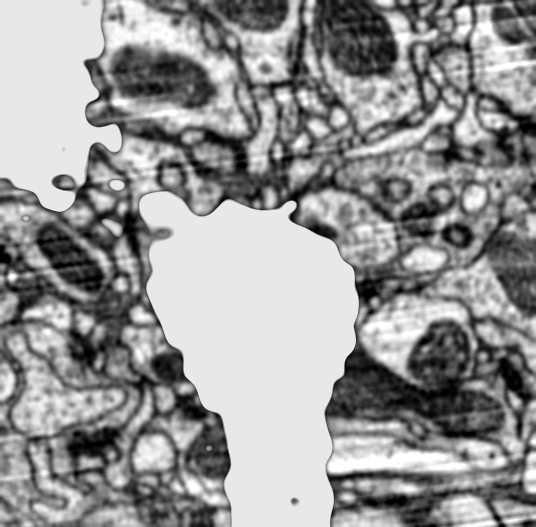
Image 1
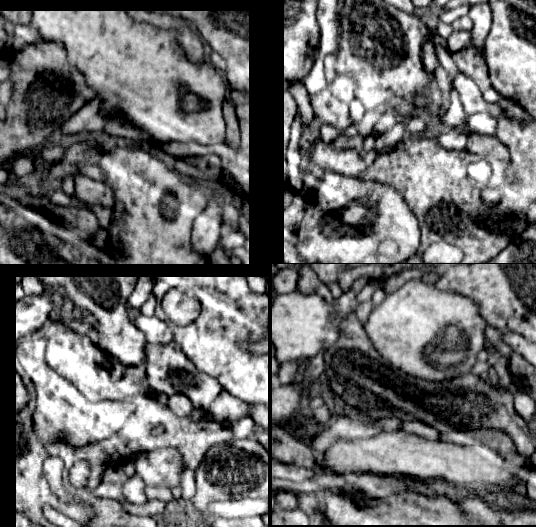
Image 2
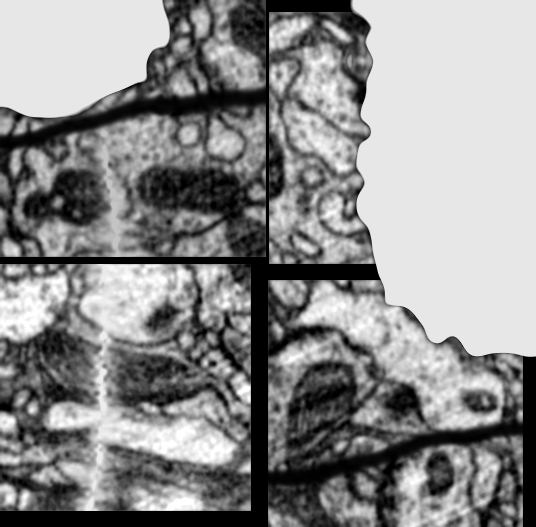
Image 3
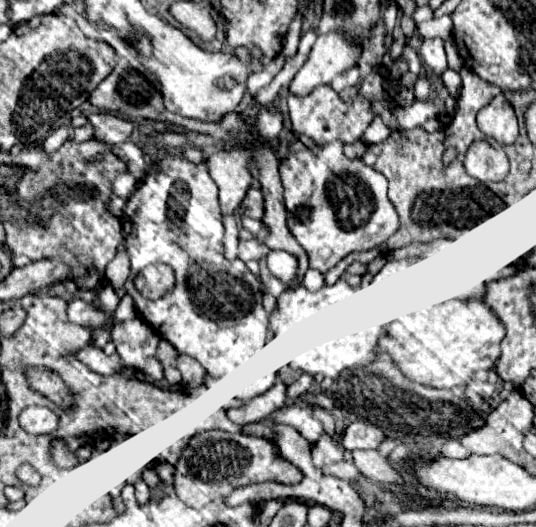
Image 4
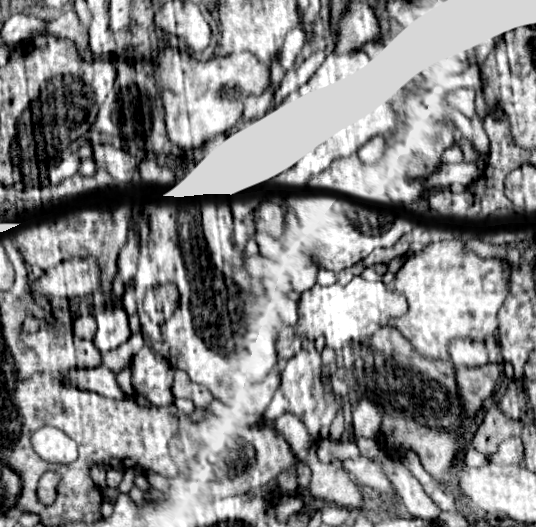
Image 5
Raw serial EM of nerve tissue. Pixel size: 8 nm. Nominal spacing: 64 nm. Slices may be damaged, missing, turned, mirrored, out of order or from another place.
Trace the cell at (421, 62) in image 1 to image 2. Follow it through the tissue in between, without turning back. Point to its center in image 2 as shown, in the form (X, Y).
(429, 53)

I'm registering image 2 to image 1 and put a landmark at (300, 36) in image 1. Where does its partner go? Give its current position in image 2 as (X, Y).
(316, 35)

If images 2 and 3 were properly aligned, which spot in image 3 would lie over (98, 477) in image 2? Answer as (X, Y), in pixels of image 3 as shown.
(349, 211)

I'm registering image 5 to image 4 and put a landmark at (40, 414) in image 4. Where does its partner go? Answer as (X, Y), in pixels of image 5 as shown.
(51, 438)

